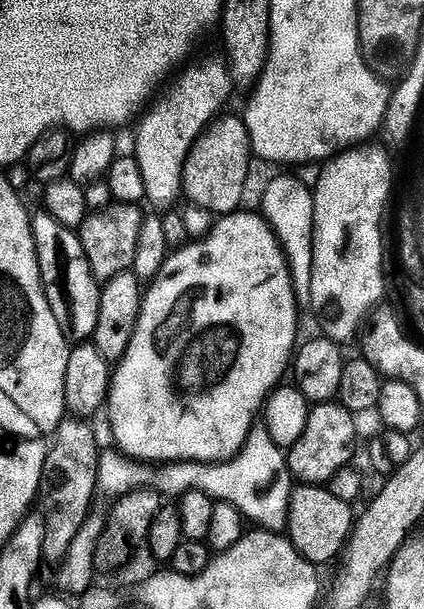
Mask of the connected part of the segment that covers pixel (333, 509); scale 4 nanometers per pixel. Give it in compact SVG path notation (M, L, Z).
M301 484L290 494L287 535L295 550L303 559L314 566L329 564L342 555L349 543L355 523L354 505L335 498L328 487L315 484Z

